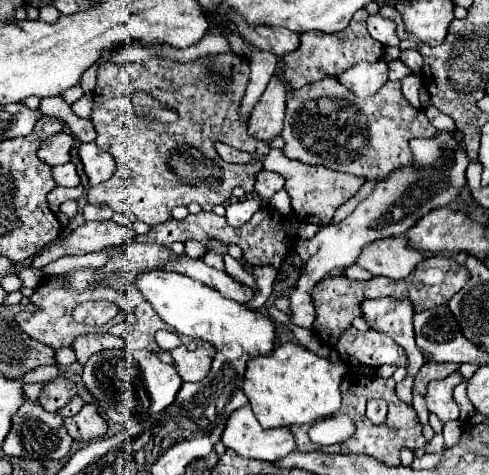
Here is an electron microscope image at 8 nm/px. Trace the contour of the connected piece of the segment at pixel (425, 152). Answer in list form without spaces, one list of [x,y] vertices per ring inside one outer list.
[[[439,133],[433,139],[413,139],[411,149],[417,167],[405,169],[403,173],[395,173],[395,177],[377,183],[373,193],[365,201],[361,201],[349,217],[345,217],[337,225],[323,227],[317,231],[315,237],[301,239],[297,243],[297,255],[303,259],[303,271],[297,289],[289,293],[293,313],[291,323],[311,329],[311,321],[315,319],[315,307],[311,305],[311,297],[307,297],[307,291],[311,291],[311,285],[331,275],[333,269],[343,271],[353,265],[367,243],[385,237],[405,235],[405,231],[429,211],[457,201],[461,189],[465,187],[465,169],[469,165],[469,159],[465,149],[453,139],[453,133]]]

